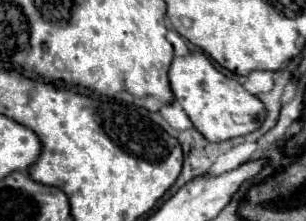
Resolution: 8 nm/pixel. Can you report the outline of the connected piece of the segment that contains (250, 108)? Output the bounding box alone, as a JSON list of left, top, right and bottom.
[168,52,266,142]

